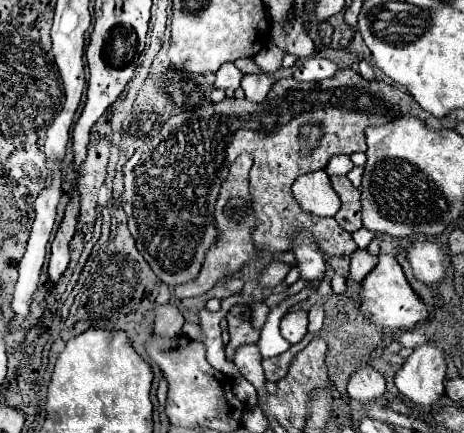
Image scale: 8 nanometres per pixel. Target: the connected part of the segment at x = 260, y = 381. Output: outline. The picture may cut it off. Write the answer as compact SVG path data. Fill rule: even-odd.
M246 345L246 347L238 347L234 351L234 357L232 357L234 365L238 365L240 373L244 379L248 379L257 390L258 403L264 404L264 401L268 395L264 388L264 371L262 371L262 357L258 353L258 347L256 345Z

